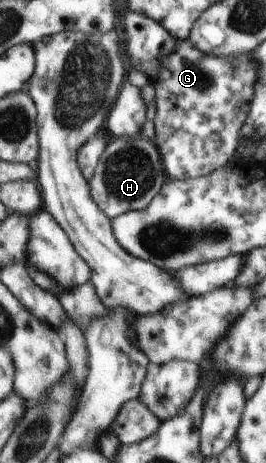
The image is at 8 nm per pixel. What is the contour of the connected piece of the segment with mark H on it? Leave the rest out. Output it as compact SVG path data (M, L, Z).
M141 135L110 142L90 185L94 201L113 220L124 213L147 209L168 181L158 146Z

